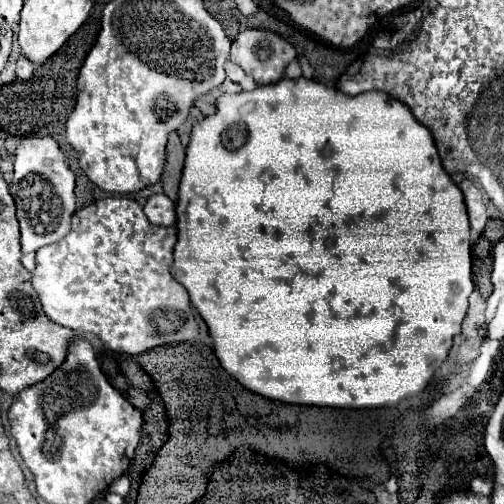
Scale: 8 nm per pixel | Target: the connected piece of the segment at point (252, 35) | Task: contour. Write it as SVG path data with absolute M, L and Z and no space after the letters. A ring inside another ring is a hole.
M246 29L238 33L230 51L230 61L240 65L258 85L276 83L294 57L296 49L268 29Z

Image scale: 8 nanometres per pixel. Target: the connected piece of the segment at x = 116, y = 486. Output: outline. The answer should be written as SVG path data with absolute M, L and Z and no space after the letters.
M120 475L118 479L114 479L114 481L110 483L110 487L108 487L108 491L114 491L114 493L118 493L118 495L122 495L122 497L128 495L128 489L130 489L130 479L128 479L126 475Z

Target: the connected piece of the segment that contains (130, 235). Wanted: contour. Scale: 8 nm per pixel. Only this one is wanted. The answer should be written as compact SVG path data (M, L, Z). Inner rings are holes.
M106 197L76 211L72 233L36 253L32 285L40 297L42 309L54 323L74 331L94 333L116 353L140 355L158 345L192 341L198 335L198 323L192 315L190 297L170 273L174 243L176 227L148 223L142 207L130 197Z

